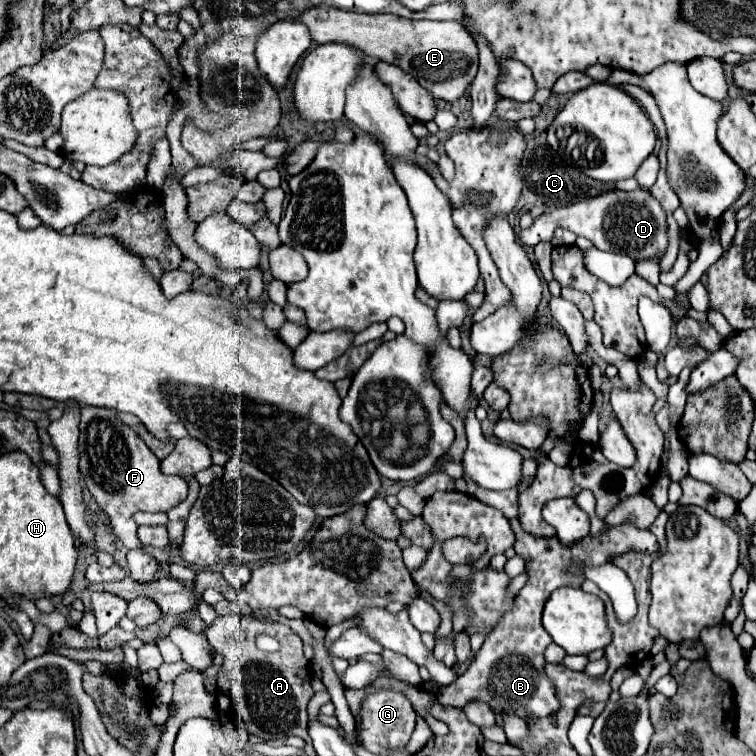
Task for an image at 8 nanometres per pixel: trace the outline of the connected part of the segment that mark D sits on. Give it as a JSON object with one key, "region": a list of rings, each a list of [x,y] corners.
{"region":[[[609,190],[599,196],[581,198],[579,202],[569,204],[569,208],[549,206],[547,212],[537,216],[533,224],[523,234],[519,234],[519,242],[525,244],[525,248],[533,248],[541,240],[551,240],[557,228],[565,228],[579,236],[585,236],[599,250],[615,252],[615,254],[623,252],[625,256],[631,256],[635,262],[645,258],[661,260],[667,250],[665,210],[649,190],[633,190],[633,192]]]}

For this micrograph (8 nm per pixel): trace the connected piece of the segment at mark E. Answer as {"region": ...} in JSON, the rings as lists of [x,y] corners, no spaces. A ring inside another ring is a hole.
{"region":[[[329,6],[309,8],[299,16],[299,20],[309,28],[313,42],[341,42],[363,52],[369,60],[391,62],[411,74],[437,100],[455,102],[463,98],[477,74],[477,42],[463,24],[455,20],[409,20],[395,14],[355,14]]]}

